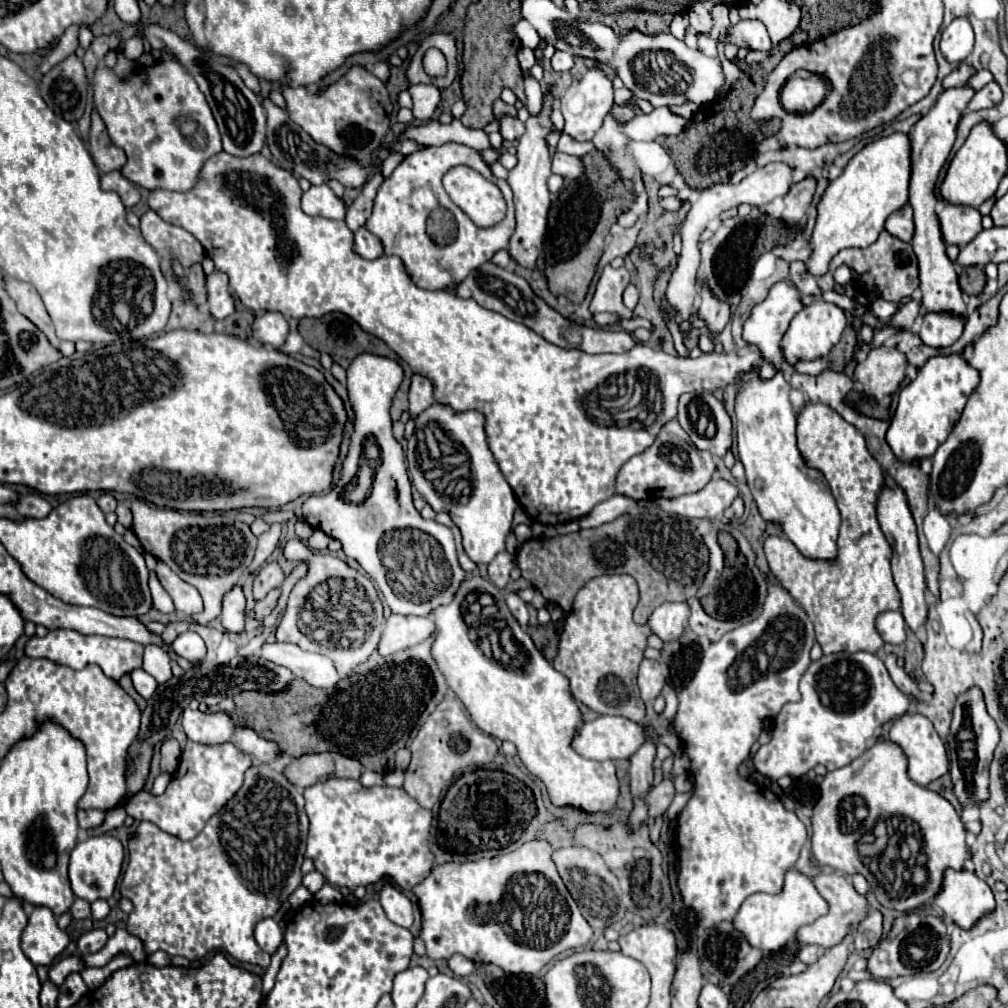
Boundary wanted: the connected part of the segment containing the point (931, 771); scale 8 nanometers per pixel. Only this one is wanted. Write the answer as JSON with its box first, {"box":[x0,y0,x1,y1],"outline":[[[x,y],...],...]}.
{"box":[889,714,949,786],"outline":[[[911,714],[911,716],[901,716],[895,720],[895,724],[889,730],[889,738],[897,742],[907,758],[909,758],[909,778],[917,782],[919,786],[927,786],[929,782],[941,778],[949,770],[949,760],[947,760],[947,750],[943,740],[937,736],[933,724],[921,716],[921,714]]]}

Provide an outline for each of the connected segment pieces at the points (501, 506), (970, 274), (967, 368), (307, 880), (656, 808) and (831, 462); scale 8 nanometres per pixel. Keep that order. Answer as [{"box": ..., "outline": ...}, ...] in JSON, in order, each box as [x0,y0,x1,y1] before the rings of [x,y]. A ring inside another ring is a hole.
[{"box":[407,404,517,564],"outline":[[[431,404],[417,416],[415,432],[409,438],[407,462],[411,484],[437,512],[451,514],[463,534],[463,548],[473,562],[489,564],[505,550],[505,536],[511,528],[517,498],[487,444],[485,416],[481,412],[455,412],[451,406]],[[431,422],[443,428],[441,436],[431,436]],[[419,430],[425,438],[419,438]]]},{"box":[959,266,987,294],"outline":[[[967,266],[961,274],[959,274],[959,284],[961,290],[967,294],[981,294],[985,288],[987,276],[983,272],[981,266]]]},{"box":[887,354,979,462],"outline":[[[939,354],[929,358],[925,366],[919,368],[917,378],[909,382],[909,386],[905,386],[899,394],[899,404],[887,430],[887,442],[893,454],[897,454],[901,462],[933,456],[939,444],[945,442],[945,438],[957,424],[961,410],[977,384],[979,372],[965,360],[963,354]]]},{"box":[303,870,325,894],"outline":[[[313,870],[313,872],[309,872],[309,874],[303,876],[303,886],[305,886],[311,894],[315,894],[315,892],[323,886],[323,882],[325,882],[325,878],[323,878],[317,870]]]},{"box":[647,780,675,824],"outline":[[[663,780],[659,786],[655,786],[655,790],[649,792],[649,796],[647,796],[647,802],[649,802],[649,816],[651,816],[649,824],[653,822],[655,816],[665,814],[665,810],[669,808],[673,796],[675,796],[675,788],[673,788],[673,784],[671,784],[669,780]]]},{"box":[765,402,901,654],"outline":[[[813,402],[805,404],[797,412],[797,422],[799,422],[799,426],[797,426],[799,450],[801,450],[801,454],[805,454],[807,462],[813,468],[823,472],[823,476],[827,478],[831,492],[837,500],[837,508],[841,512],[841,534],[837,540],[839,554],[837,554],[837,562],[825,562],[825,560],[809,562],[807,558],[801,558],[801,554],[789,540],[769,536],[765,540],[765,556],[767,556],[769,568],[779,578],[779,582],[785,586],[785,590],[795,598],[795,602],[803,610],[807,610],[807,616],[815,624],[815,636],[823,648],[823,654],[833,654],[833,652],[843,652],[843,650],[845,652],[867,650],[867,652],[877,654],[883,648],[883,640],[875,628],[875,620],[881,612],[899,610],[899,606],[901,606],[897,586],[895,586],[893,574],[891,574],[891,546],[889,546],[885,534],[881,532],[877,516],[875,516],[875,502],[877,502],[881,488],[885,486],[883,468],[867,452],[863,436],[829,406],[813,404]]]}]

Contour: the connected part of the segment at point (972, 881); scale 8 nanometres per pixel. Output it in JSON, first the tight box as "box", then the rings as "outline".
{"box":[933,868,995,928],"outline":[[[947,868],[943,872],[941,890],[935,894],[933,902],[943,910],[947,920],[953,920],[961,928],[971,928],[995,906],[991,888],[967,868]]]}

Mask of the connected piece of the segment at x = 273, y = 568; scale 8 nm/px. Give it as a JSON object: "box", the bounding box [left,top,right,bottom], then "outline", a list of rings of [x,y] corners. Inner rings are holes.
{"box":[253,562,285,602],"outline":[[[271,562],[271,564],[265,564],[259,574],[255,576],[255,582],[253,582],[253,598],[255,602],[263,600],[267,596],[267,592],[275,586],[279,586],[283,582],[285,574],[281,570],[281,566],[277,562]]]}

